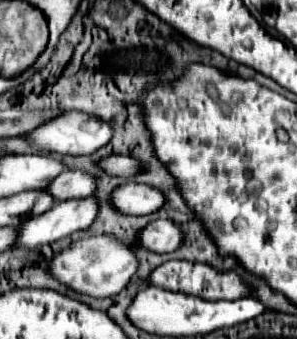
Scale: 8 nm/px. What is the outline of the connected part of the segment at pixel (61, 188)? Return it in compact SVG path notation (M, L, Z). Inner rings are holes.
M66 171L60 173L48 187L56 201L66 199L84 199L96 193L98 179L88 171Z

